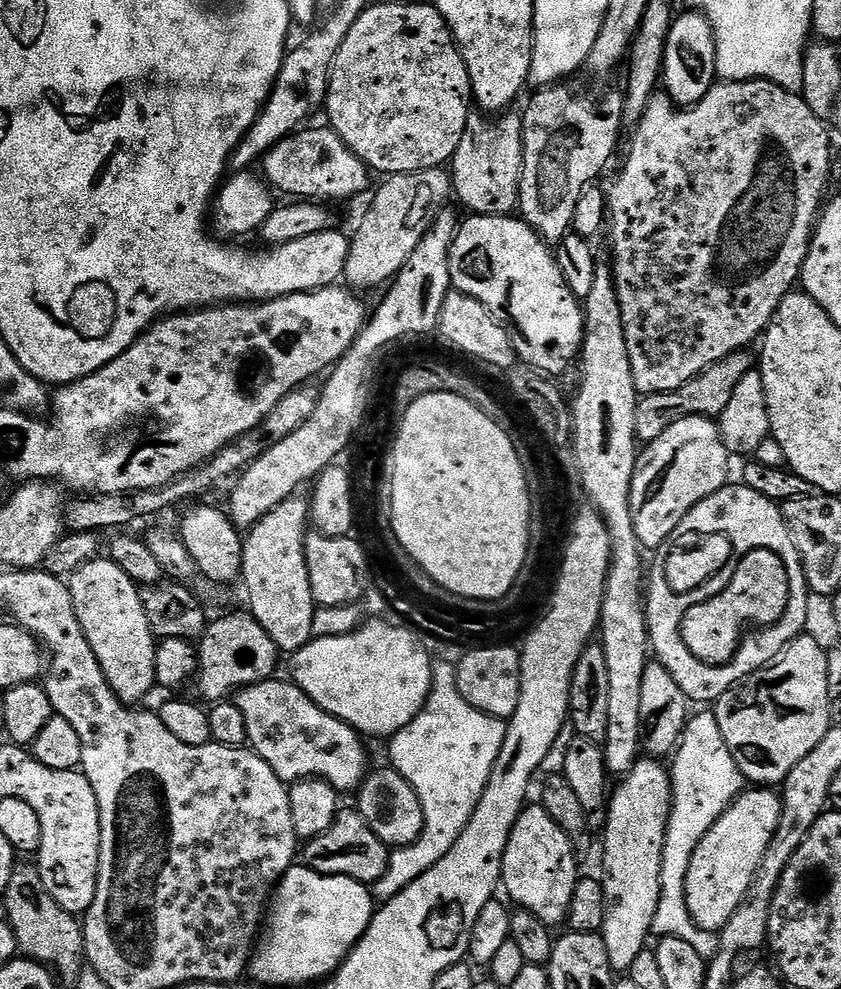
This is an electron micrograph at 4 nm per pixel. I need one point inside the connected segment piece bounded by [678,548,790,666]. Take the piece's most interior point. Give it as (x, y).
(758, 593)

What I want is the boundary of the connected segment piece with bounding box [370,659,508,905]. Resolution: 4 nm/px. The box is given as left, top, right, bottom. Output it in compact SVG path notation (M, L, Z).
M439 659L433 663L432 685L422 710L391 737L389 744L392 745L388 748L391 767L414 786L414 794L418 794L418 802L422 802L422 834L410 846L395 849L389 855L386 874L370 886L377 905L402 894L410 882L422 878L430 866L442 862L442 858L450 854L454 842L458 842L458 834L466 830L466 822L470 822L486 790L490 770L498 758L498 750L502 750L507 729L505 721L482 714L482 710L474 710L474 706L462 698L455 663L447 664Z

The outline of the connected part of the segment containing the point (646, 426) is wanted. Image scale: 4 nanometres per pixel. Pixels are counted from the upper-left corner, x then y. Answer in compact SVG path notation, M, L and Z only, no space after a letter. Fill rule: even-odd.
M741 350L714 362L714 366L702 370L702 374L690 378L690 382L678 386L678 390L673 392L641 395L636 401L636 413L634 414L634 430L637 441L647 442L658 438L662 434L662 430L674 426L674 422L678 422L682 418L691 416L719 418L722 410L726 410L731 396L734 395L738 382L742 382L742 378L746 378L746 374L753 371L754 356L753 353L752 356L750 353L751 351Z

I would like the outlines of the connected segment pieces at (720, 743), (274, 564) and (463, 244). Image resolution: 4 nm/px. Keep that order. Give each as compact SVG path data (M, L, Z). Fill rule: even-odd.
M700 710L691 717L680 742L670 760L672 777L672 809L666 826L666 842L662 850L662 882L660 883L660 901L658 911L654 913L652 936L659 938L682 938L694 951L704 959L713 960L720 949L720 937L714 932L704 932L690 918L686 906L686 870L690 870L690 858L698 850L698 842L726 814L726 810L735 802L741 792L745 791L746 781L718 730L718 718L715 711Z
M303 495L291 496L282 506L270 510L243 537L242 581L248 587L250 614L270 634L281 653L297 652L313 640L312 627L317 604L310 590L306 570L304 537L310 531L310 504Z
M469 215L456 230L456 237L450 246L450 278L453 289L470 294L494 314L499 324L504 325L512 336L517 357L527 367L549 377L556 378L572 363L577 363L584 347L584 309L581 301L566 286L562 270L558 266L553 249L541 238L523 218L515 215L477 216Z

